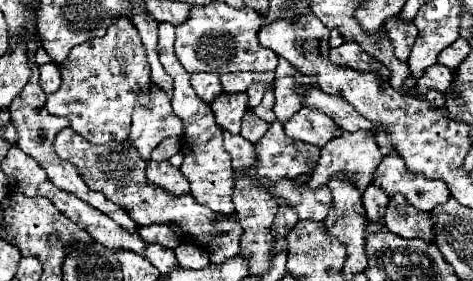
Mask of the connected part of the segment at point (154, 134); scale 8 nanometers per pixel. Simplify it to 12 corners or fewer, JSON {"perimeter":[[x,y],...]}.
{"perimeter":[[157,84],[135,104],[129,142],[149,160],[169,136],[183,134],[167,92]]}

